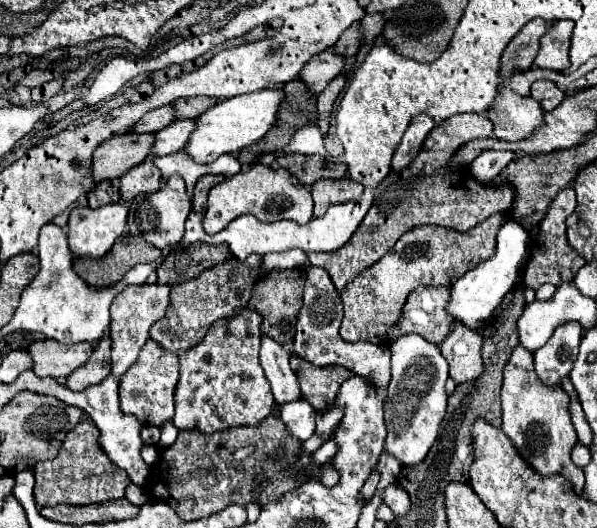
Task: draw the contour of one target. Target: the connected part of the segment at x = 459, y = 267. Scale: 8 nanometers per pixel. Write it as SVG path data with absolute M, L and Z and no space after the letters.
M508 213L490 215L470 231L454 231L438 225L422 225L402 235L396 245L374 265L364 269L340 293L344 301L344 319L340 335L344 341L370 341L382 345L388 341L388 331L398 323L406 297L418 285L450 285L456 283L470 265L484 263L494 257L496 233L510 217Z

